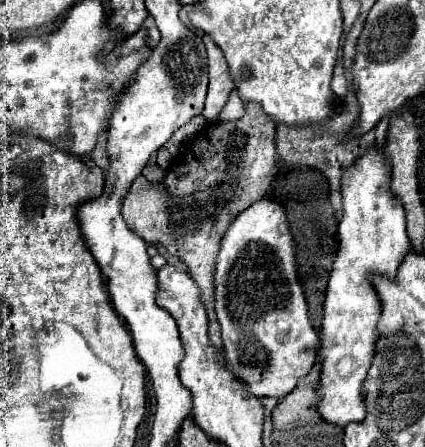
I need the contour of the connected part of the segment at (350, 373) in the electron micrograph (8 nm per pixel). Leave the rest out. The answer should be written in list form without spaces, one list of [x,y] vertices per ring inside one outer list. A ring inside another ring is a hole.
[[[383,148],[367,152],[357,160],[353,168],[349,168],[343,174],[341,194],[343,194],[343,218],[339,222],[339,232],[337,232],[339,246],[335,250],[335,262],[325,292],[323,324],[319,334],[321,336],[319,354],[323,356],[323,372],[321,372],[321,394],[319,394],[321,402],[317,404],[317,410],[325,420],[339,426],[347,426],[349,422],[361,422],[367,416],[363,382],[373,364],[377,340],[381,338],[377,330],[377,322],[381,318],[381,300],[377,296],[371,278],[387,276],[391,282],[393,278],[397,278],[397,268],[401,266],[409,250],[409,238],[405,232],[405,210],[401,210],[397,198],[391,198],[393,194],[389,194],[389,166],[385,166]]]

